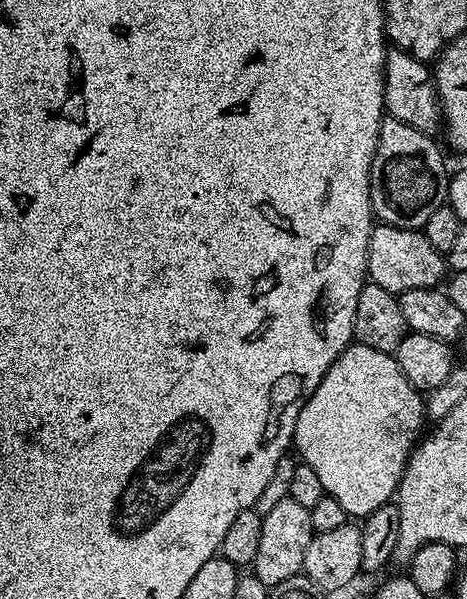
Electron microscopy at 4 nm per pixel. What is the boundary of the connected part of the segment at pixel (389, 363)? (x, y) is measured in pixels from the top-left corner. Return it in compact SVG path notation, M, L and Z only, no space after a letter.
M351 342L338 355L336 362L332 362L320 386L316 386L300 410L292 444L295 449L298 447L301 463L316 470L325 495L336 498L336 502L344 506L347 517L365 518L395 499L412 446L419 443L423 435L422 423L427 423L427 420L423 393L413 388L408 378L404 378L404 370L400 370L393 355Z

